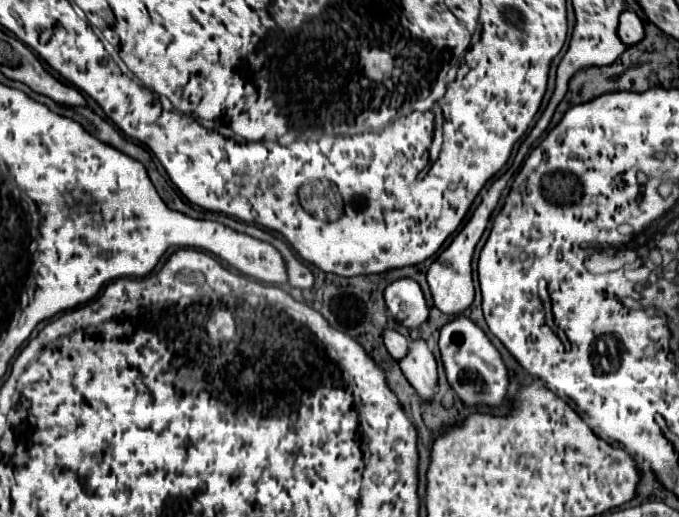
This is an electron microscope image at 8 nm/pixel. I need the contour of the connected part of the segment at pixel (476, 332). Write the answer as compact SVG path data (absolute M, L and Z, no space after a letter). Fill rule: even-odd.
M456 316L440 330L440 352L442 362L446 368L446 376L454 392L460 396L460 400L468 406L474 404L500 404L508 398L506 386L506 366L500 358L500 352L492 346L492 342L486 338L486 334L466 316Z

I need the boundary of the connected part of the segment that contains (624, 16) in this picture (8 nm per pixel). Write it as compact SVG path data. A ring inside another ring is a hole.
M622 12L618 18L618 38L632 46L636 42L640 42L644 36L644 28L642 28L642 20L634 14L634 12Z

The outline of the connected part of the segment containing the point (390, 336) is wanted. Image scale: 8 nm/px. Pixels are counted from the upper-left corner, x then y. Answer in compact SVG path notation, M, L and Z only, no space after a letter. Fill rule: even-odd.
M386 328L386 330L384 330L384 346L386 346L386 350L390 352L390 356L392 356L394 360L400 360L402 356L406 356L408 340L406 340L400 332Z

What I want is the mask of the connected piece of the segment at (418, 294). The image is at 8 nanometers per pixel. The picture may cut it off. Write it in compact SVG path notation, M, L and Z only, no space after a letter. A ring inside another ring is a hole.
M400 278L384 290L390 314L406 328L418 328L428 320L428 306L416 280Z

